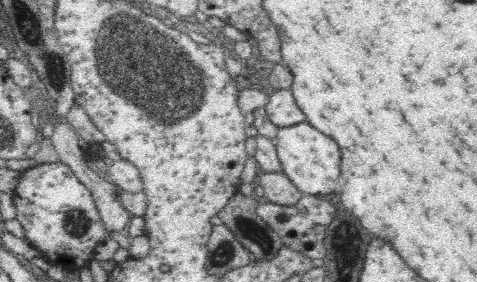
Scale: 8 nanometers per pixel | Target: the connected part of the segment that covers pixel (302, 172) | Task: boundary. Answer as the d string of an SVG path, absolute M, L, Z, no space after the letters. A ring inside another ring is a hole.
M305 122L279 128L275 143L283 171L300 192L320 196L332 194L336 190L342 156L338 144L332 138L324 136L322 132L314 130L309 123Z

